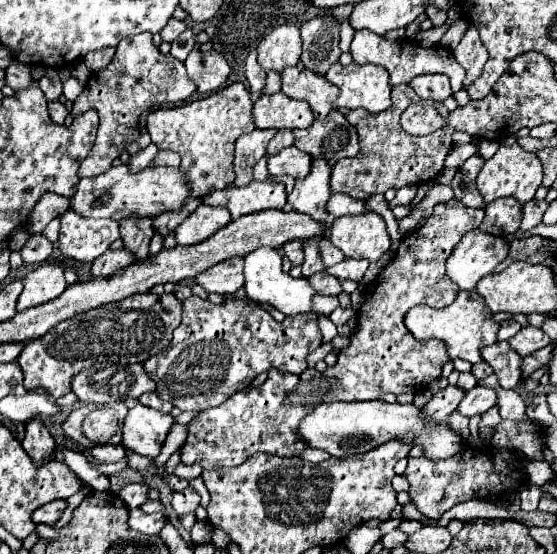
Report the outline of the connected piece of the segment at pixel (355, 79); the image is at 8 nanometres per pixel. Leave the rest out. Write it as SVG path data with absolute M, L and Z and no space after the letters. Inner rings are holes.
M338 62L328 68L324 78L340 90L334 108L366 108L368 112L378 114L392 104L388 72L380 66L360 66L356 62L342 66Z

